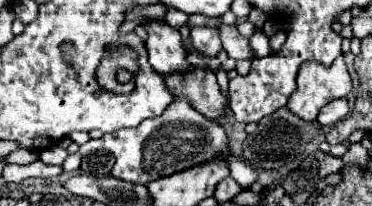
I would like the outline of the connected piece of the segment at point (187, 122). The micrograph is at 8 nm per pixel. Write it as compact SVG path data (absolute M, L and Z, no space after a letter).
M172 102L164 110L164 114L158 116L158 118L144 120L136 128L126 128L126 130L118 130L114 134L104 134L100 140L89 140L80 146L77 153L67 156L62 165L63 170L74 171L79 169L81 155L86 157L96 152L97 148L112 152L114 158L116 158L116 162L110 170L110 176L114 176L118 180L132 182L132 184L146 184L146 182L152 182L154 178L174 174L178 170L196 166L200 162L208 162L216 154L228 154L230 176L242 188L250 188L256 182L256 176L258 176L256 170L250 164L240 162L236 156L230 154L228 138L226 138L222 126L214 124L208 118L204 118L202 114L198 114L188 102Z

